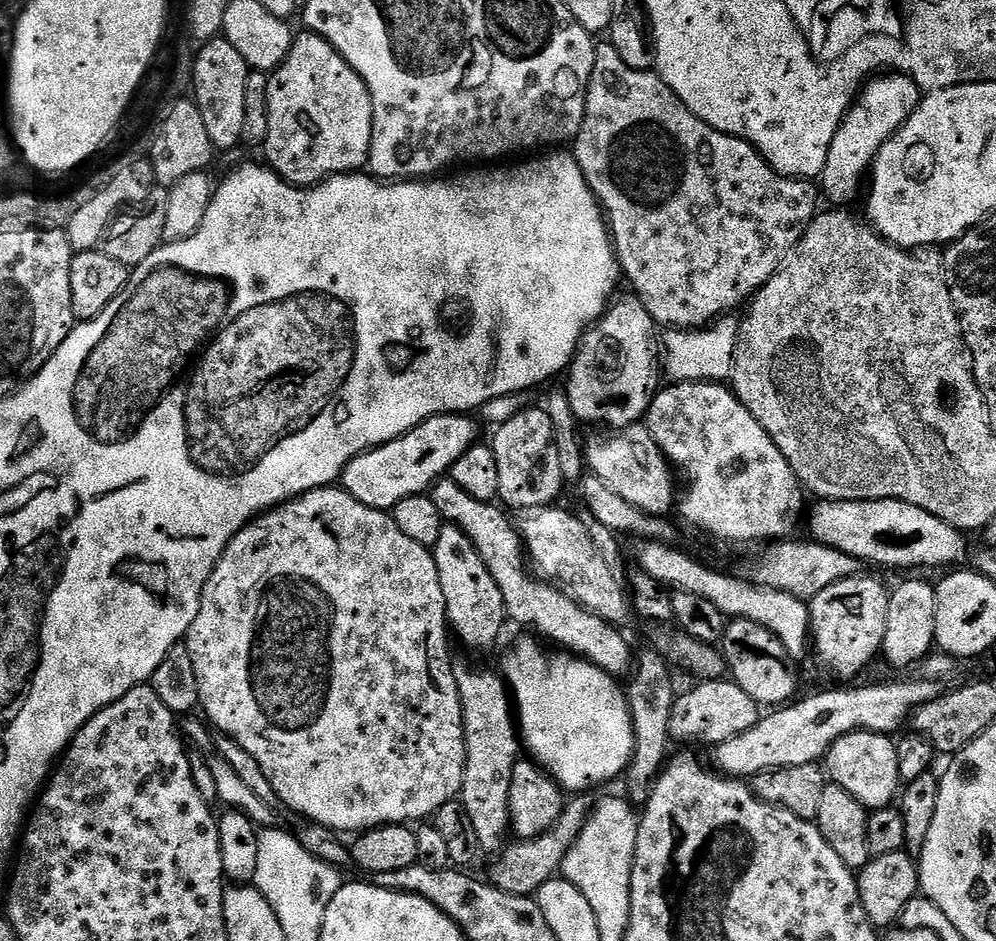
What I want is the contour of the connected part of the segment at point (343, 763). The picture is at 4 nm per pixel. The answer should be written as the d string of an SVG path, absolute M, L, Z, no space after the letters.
M329 486L327 488L316 488L313 492L304 492L301 496L296 496L286 504L280 504L277 508L269 508L267 512L261 512L255 520L248 521L248 524L226 546L226 550L218 558L206 586L202 590L202 602L198 610L198 618L190 626L186 643L190 650L190 659L194 661L194 674L198 674L198 694L200 695L199 707L204 708L203 715L207 723L211 725L217 733L227 734L230 739L236 740L258 766L262 766L262 774L270 778L270 786L274 786L277 801L288 808L293 808L300 816L305 816L305 821L313 824L321 824L324 828L331 828L337 834L352 832L359 834L369 832L372 828L380 828L383 824L407 825L408 820L424 822L435 817L437 810L446 806L446 802L457 799L462 790L462 778L466 770L466 738L464 737L464 723L462 722L462 702L458 694L458 682L454 678L454 655L448 649L448 636L450 640L450 625L446 614L446 602L442 598L442 582L438 578L438 566L434 562L431 551L426 546L414 542L414 538L406 538L402 530L398 530L398 522L383 508L371 508L358 498L354 498L343 487Z

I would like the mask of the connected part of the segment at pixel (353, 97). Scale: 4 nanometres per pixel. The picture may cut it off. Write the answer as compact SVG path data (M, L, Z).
M307 30L301 33L293 39L288 57L268 76L268 133L262 153L267 167L287 184L311 186L329 176L359 173L367 165L372 141L372 99L366 82L324 38Z

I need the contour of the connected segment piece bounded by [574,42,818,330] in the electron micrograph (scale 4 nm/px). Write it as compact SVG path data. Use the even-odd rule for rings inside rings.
M600 42L596 44L596 53L594 54L594 70L590 74L590 82L588 83L588 91L584 93L584 117L582 118L582 126L578 130L574 141L574 155L578 166L582 170L582 174L586 178L586 182L590 186L590 190L593 195L596 196L596 201L599 204L599 208L604 215L604 219L607 223L610 237L612 240L612 247L616 252L616 261L620 264L620 270L625 281L629 280L632 283L631 291L640 299L640 304L646 306L646 314L650 314L650 318L654 318L657 325L663 326L668 330L695 330L698 328L705 327L721 318L727 317L732 314L732 311L739 306L740 303L743 305L745 302L751 301L752 297L755 296L756 291L764 287L766 282L770 282L770 278L778 270L778 266L786 258L786 254L793 248L800 239L803 238L805 230L808 228L809 222L811 222L813 216L817 215L818 207L816 208L816 192L818 196L818 188L815 183L811 180L796 180L792 176L778 176L773 175L772 179L772 228L756 228L756 224L752 219L755 216L760 216L768 208L768 176L770 177L770 169L767 160L761 156L759 150L756 149L752 144L746 143L744 140L739 140L737 136L727 136L724 132L719 132L710 127L706 122L702 122L702 118L698 118L686 105L680 101L671 90L664 85L663 80L660 79L659 75L655 71L649 70L643 72L642 70L634 70L630 66L626 66L626 62L622 62L622 58L618 58L618 52L614 50L614 46L607 42Z

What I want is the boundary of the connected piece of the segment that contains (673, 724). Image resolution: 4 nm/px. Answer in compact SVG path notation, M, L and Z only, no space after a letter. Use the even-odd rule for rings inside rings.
M731 678L723 680L701 680L693 683L693 688L689 692L682 691L675 697L673 702L673 710L670 712L669 734L673 741L676 740L680 746L692 746L688 744L708 744L707 746L715 746L726 742L726 738L734 738L738 734L746 734L746 730L750 730L750 726L754 726L762 718L761 705L754 702L754 698L750 698L750 694L746 694L746 690L742 690L742 686L735 684Z

